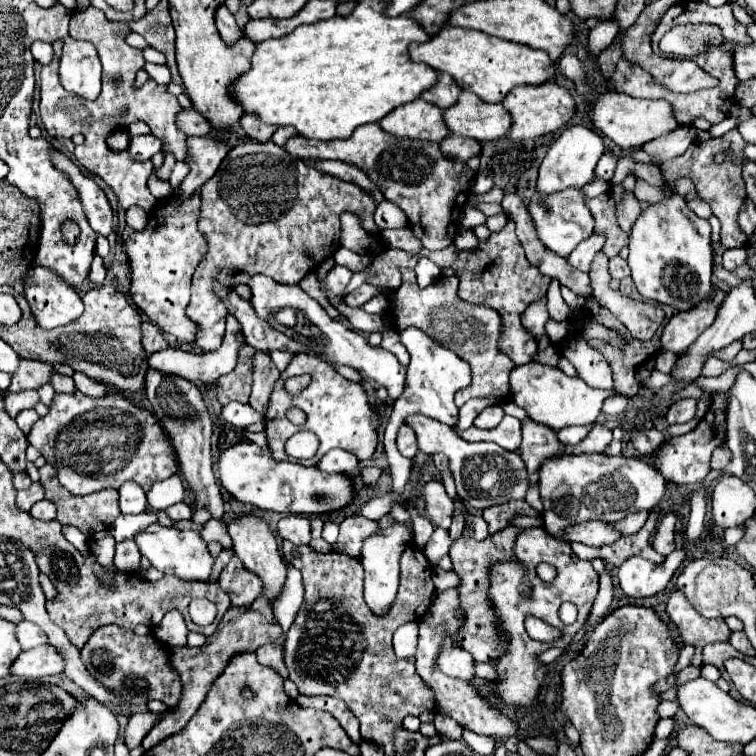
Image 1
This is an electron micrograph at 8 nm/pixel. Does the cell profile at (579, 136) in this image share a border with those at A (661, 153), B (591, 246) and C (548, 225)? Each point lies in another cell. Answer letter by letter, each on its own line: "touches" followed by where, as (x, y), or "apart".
A: apart
B: apart
C: touches (557, 192)

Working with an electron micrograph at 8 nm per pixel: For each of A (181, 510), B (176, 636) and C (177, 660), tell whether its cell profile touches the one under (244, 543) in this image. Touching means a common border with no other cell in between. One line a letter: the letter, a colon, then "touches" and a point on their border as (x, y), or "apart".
A: apart
B: apart
C: touches (267, 598)

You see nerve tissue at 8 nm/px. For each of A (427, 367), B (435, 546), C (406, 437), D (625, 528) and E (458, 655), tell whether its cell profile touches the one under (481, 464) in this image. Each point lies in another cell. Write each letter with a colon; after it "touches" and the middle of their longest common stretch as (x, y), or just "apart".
A: touches (430, 418)
B: apart
C: touches (414, 434)
D: apart
E: apart

